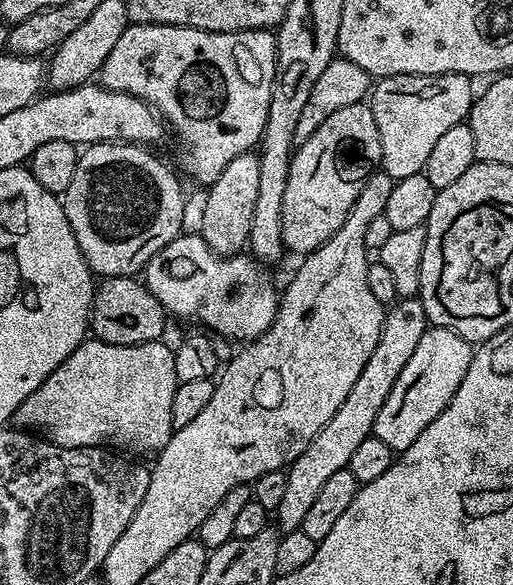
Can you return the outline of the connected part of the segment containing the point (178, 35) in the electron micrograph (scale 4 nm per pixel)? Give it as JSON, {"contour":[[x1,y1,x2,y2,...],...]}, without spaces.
{"contour":[[131,23,121,33,117,45,113,45,113,50,109,52,109,57,105,57,103,67,99,71,98,78,102,86,108,87,110,91,120,91,129,93,138,99,144,99,147,103,154,106,155,110,163,116,166,126,175,130,175,135,179,138,179,147,183,152,179,155,179,163,183,166,182,174,188,175,191,179,196,179,196,184,210,185,221,177,221,172,233,157,241,157,248,154,258,144,259,139,263,136,265,121,269,113,269,97,273,89,275,80,275,58,277,49,275,47,275,31,268,29,266,31,234,31,233,33,217,33,216,31,202,31,192,27,182,27,181,25,161,25,160,23]]}

